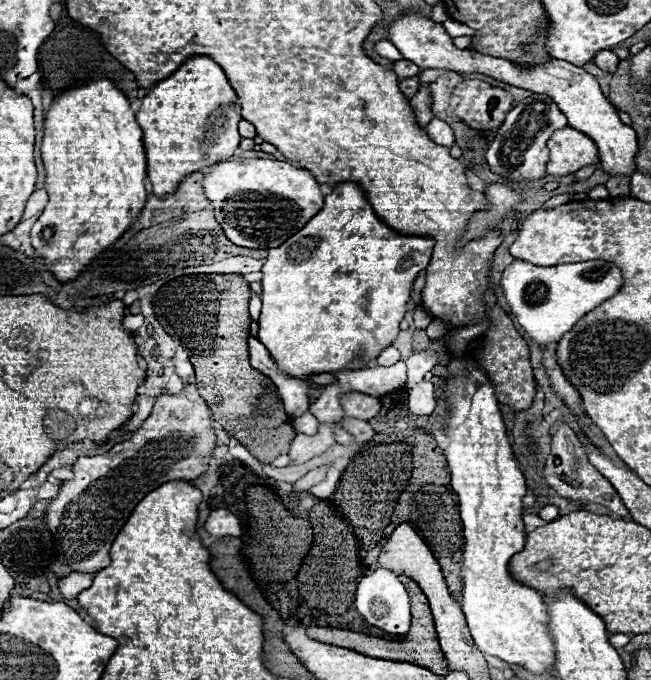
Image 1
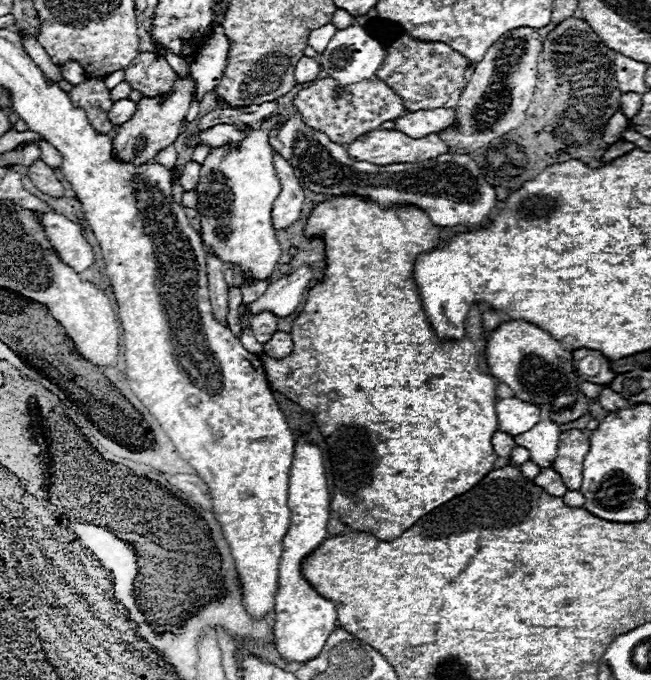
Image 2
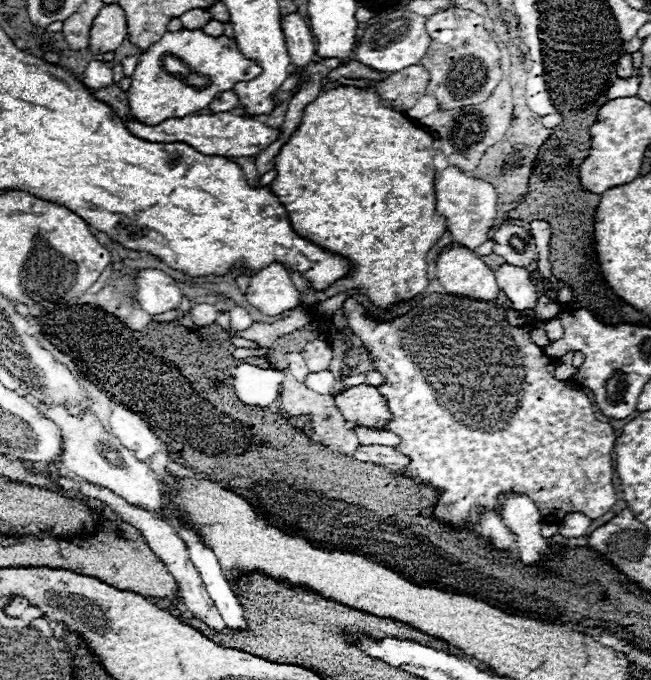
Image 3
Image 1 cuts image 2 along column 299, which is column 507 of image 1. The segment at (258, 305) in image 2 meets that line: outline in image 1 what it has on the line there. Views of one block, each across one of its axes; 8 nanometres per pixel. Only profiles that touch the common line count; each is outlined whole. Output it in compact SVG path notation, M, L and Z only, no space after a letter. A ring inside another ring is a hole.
M524 260L512 262L500 280L500 290L512 318L540 346L558 342L582 316L616 296L622 288L622 272L604 260L588 260L566 266L534 266Z

